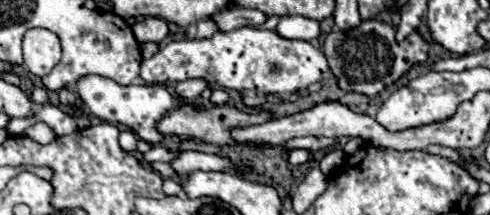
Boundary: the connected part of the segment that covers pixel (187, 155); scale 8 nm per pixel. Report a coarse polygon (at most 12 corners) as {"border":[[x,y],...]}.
{"border":[[178,152],[178,174],[234,170],[230,160],[202,152]]}

